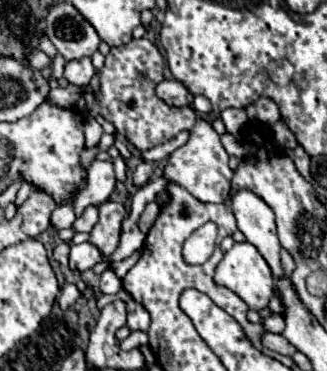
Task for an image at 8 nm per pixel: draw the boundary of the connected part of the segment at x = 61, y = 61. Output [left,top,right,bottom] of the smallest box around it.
[53,54,68,88]

